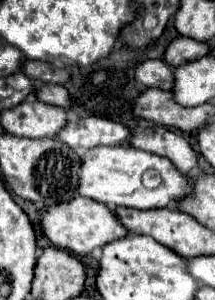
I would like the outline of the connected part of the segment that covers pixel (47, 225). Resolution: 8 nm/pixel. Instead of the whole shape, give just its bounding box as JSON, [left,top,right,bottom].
[40,195,126,255]

